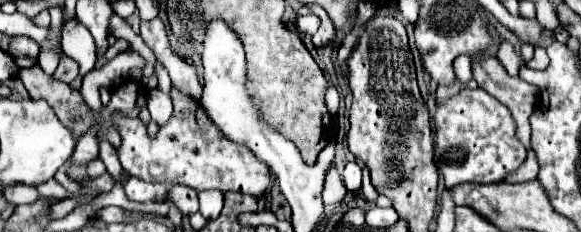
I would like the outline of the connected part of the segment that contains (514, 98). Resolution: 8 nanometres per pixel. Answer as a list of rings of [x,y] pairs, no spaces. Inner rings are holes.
[[[482,54],[482,58],[474,58],[472,66],[478,86],[510,110],[516,122],[516,136],[526,146],[526,150],[530,150],[528,118],[538,106],[540,90],[520,78],[508,76],[504,66],[492,54]]]

